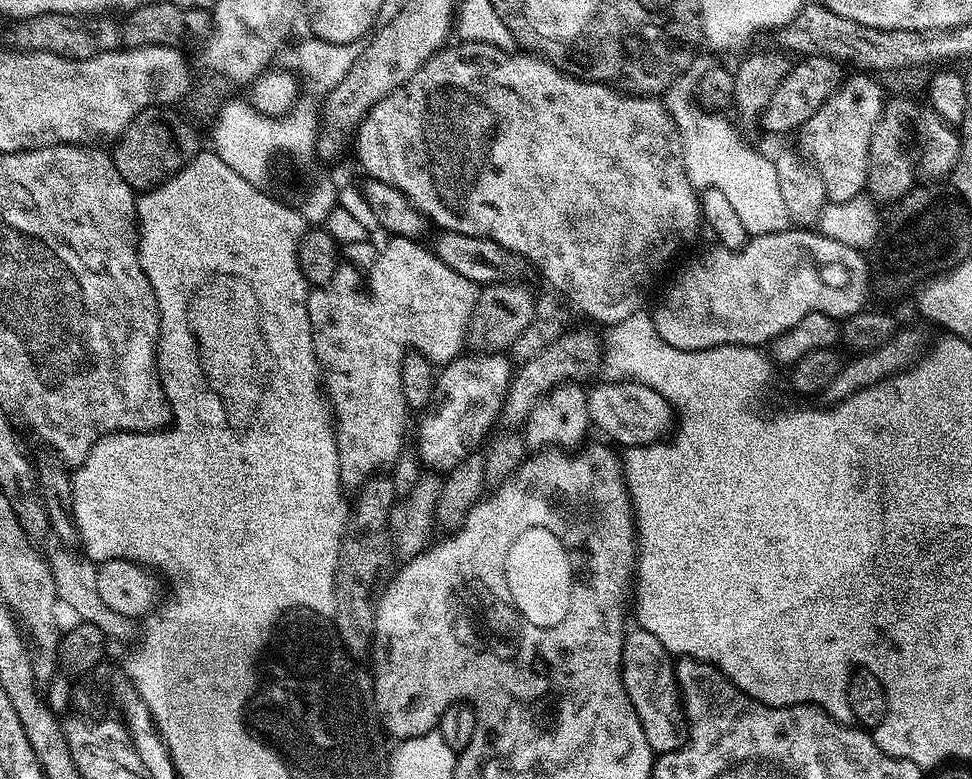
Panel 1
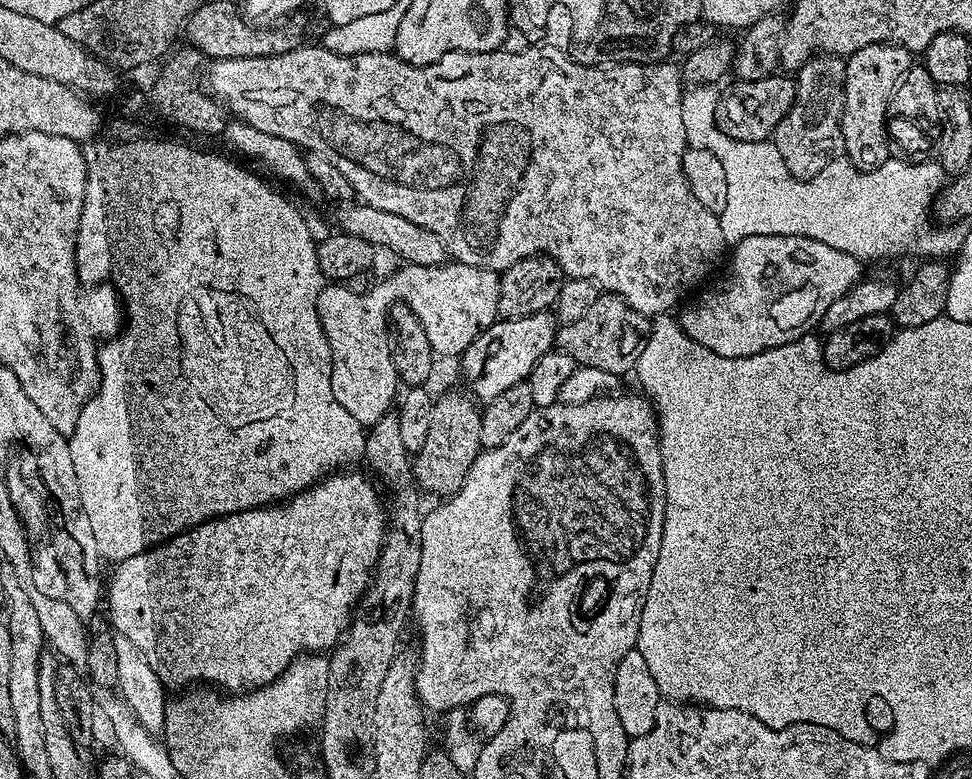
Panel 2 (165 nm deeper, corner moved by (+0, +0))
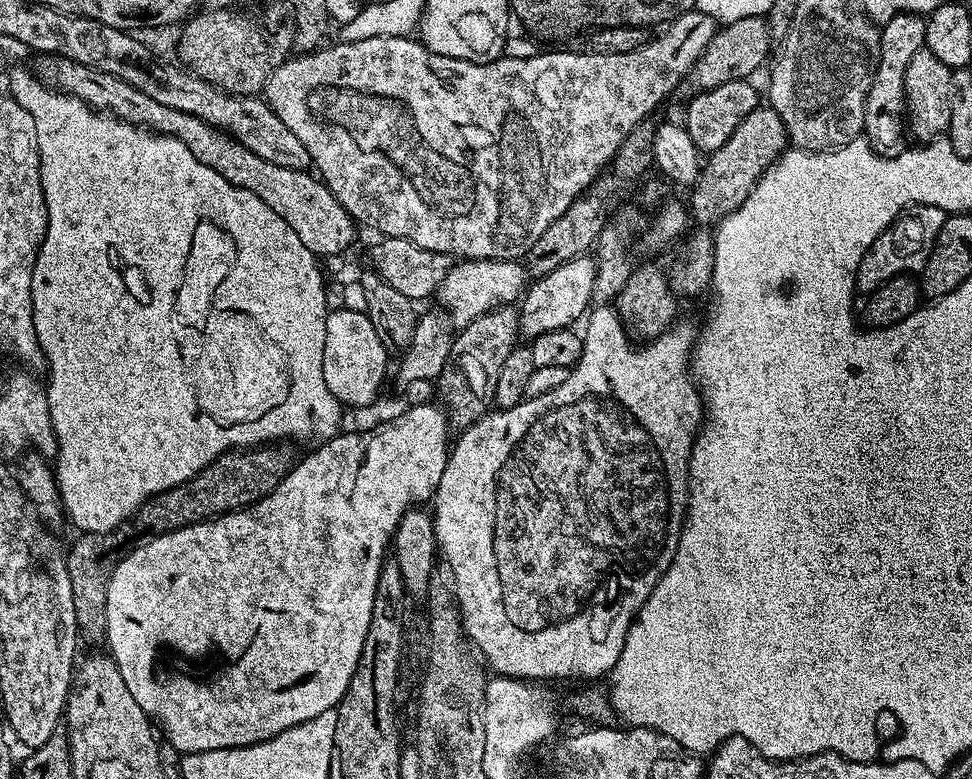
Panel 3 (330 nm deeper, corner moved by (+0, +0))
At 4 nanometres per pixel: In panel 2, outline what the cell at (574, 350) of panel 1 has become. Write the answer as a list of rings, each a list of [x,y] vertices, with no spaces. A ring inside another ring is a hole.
[[[614,292],[597,295],[595,302],[574,322],[560,324],[556,330],[555,347],[565,352],[577,365],[586,368],[606,370],[610,374],[623,377],[636,366],[636,358],[642,347],[642,328],[636,325],[637,313],[628,303]]]

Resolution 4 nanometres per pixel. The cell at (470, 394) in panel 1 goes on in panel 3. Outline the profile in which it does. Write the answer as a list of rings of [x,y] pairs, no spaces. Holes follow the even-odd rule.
[[[585,254],[568,260],[562,266],[558,266],[558,270],[550,270],[550,274],[533,279],[518,308],[520,336],[531,338],[538,334],[546,334],[546,330],[573,327],[577,323],[575,320],[580,315],[581,319],[592,304],[595,273],[595,259],[591,255]]]

